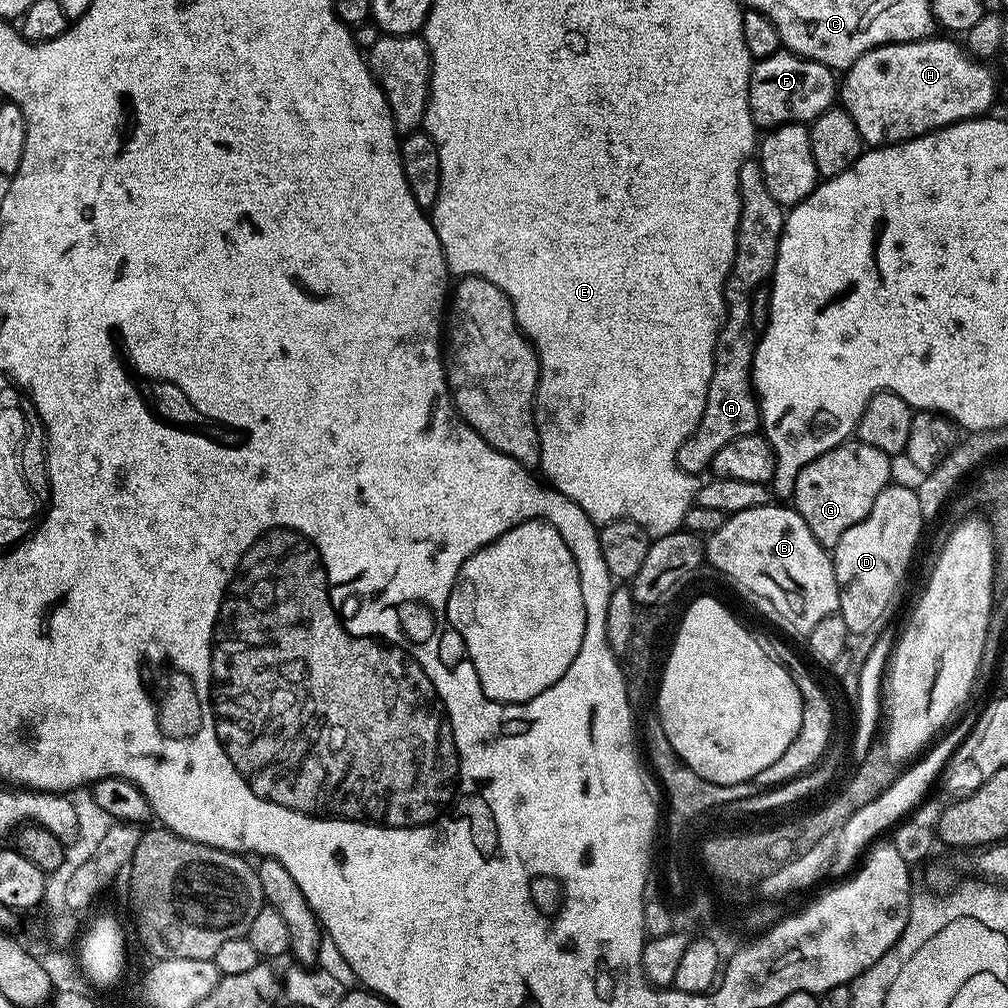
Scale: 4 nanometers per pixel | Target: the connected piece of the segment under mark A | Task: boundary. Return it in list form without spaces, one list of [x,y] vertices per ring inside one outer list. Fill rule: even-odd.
[[[759,159],[745,160],[738,174],[738,186],[740,217],[736,231],[736,253],[724,287],[726,315],[716,339],[714,370],[706,394],[706,410],[702,410],[702,418],[690,438],[678,446],[676,455],[678,466],[691,476],[700,476],[704,471],[707,473],[712,467],[714,454],[718,454],[722,446],[734,442],[734,438],[753,435],[760,428],[760,405],[752,386],[752,359],[758,332],[751,324],[751,302],[758,286],[765,284],[776,268],[776,255],[786,212],[766,187]]]

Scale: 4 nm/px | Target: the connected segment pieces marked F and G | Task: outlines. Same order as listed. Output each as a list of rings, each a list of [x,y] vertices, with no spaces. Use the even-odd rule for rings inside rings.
[[[781,50],[775,56],[757,60],[752,65],[748,101],[752,121],[757,129],[771,130],[783,124],[811,125],[837,100],[837,73],[818,62],[804,60],[801,56],[793,56],[791,52]]]
[[[849,438],[844,443],[834,446],[834,450],[826,450],[826,454],[814,458],[814,462],[802,466],[798,482],[794,482],[794,490],[790,493],[791,507],[804,519],[806,526],[810,526],[810,534],[814,534],[816,541],[822,547],[831,550],[835,548],[838,538],[842,538],[842,534],[850,530],[850,526],[862,522],[862,518],[870,514],[878,494],[882,494],[882,490],[889,487],[893,479],[892,464],[893,457],[887,456],[882,450],[877,450],[875,446],[870,446],[858,438]]]

